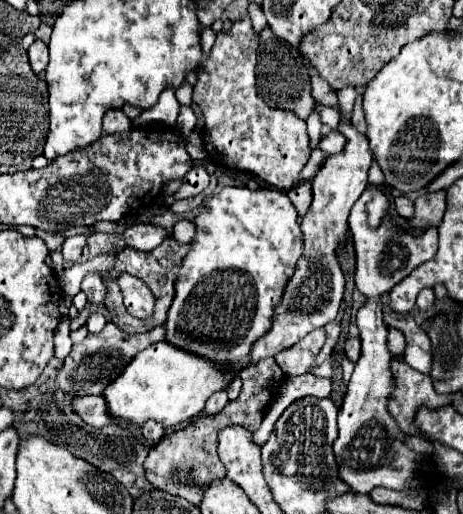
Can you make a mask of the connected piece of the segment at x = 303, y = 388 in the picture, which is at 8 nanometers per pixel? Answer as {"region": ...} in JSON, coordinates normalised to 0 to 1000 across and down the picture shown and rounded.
{"region":[[[672,724],[663,728],[650,728],[650,732],[629,732],[611,743],[611,751],[603,755],[590,786],[581,790],[559,837],[551,840],[551,860],[555,864],[572,864],[585,837],[590,837],[590,825],[598,821],[598,813],[607,809],[607,802],[629,786],[637,782],[641,774],[654,774],[654,770],[711,770],[715,767],[715,735],[689,735],[689,732],[676,732]]]}

